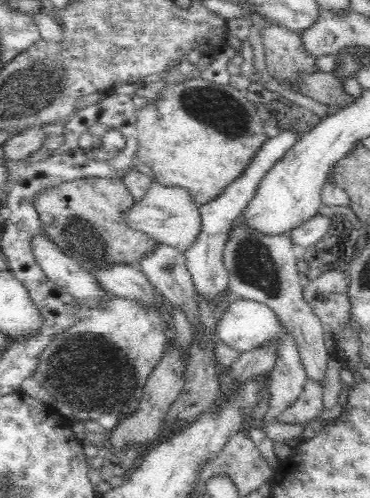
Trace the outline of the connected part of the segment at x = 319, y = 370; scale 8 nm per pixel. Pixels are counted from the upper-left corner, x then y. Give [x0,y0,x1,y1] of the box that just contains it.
[223,220,329,385]

